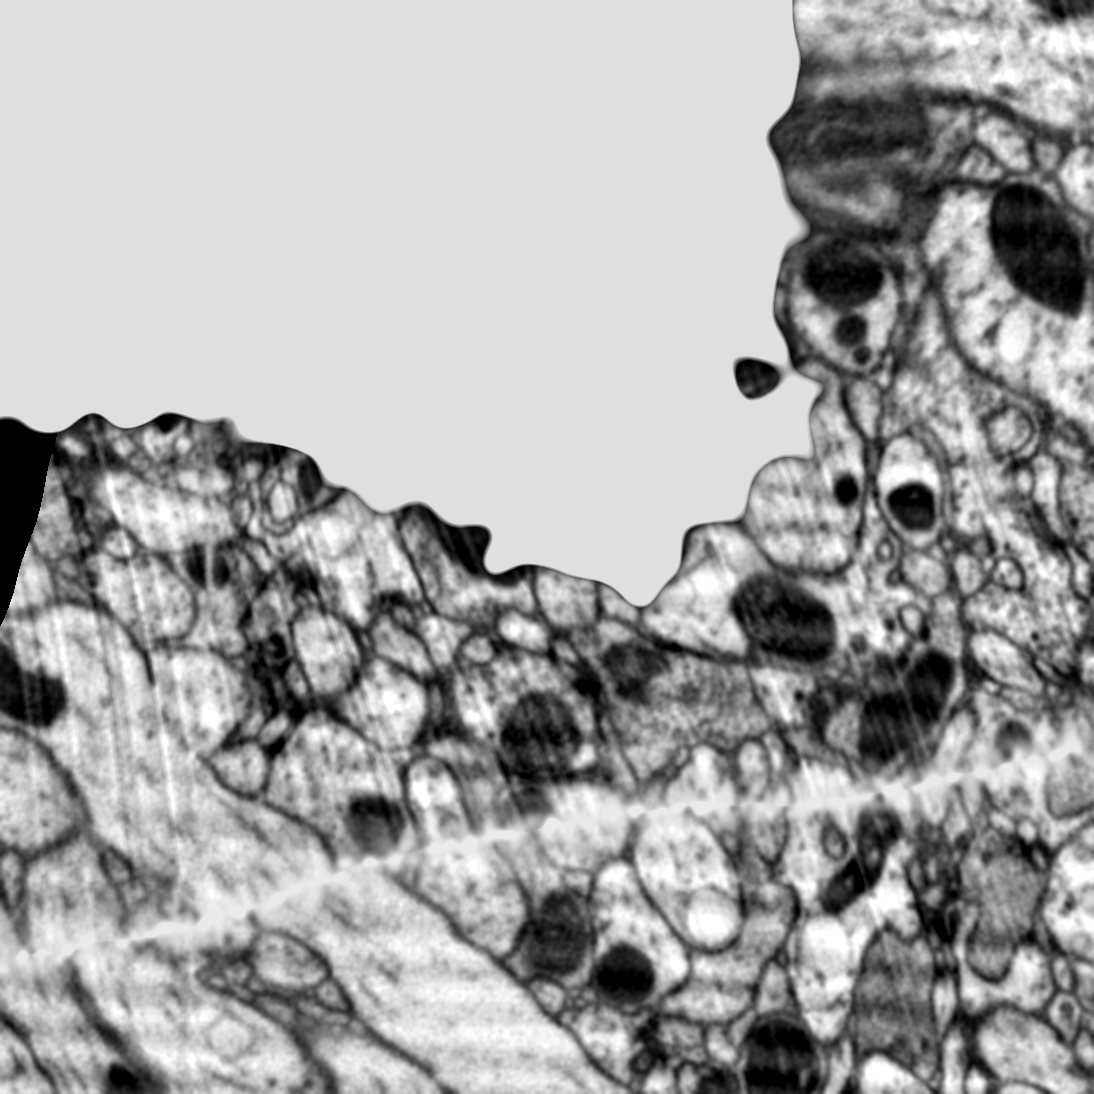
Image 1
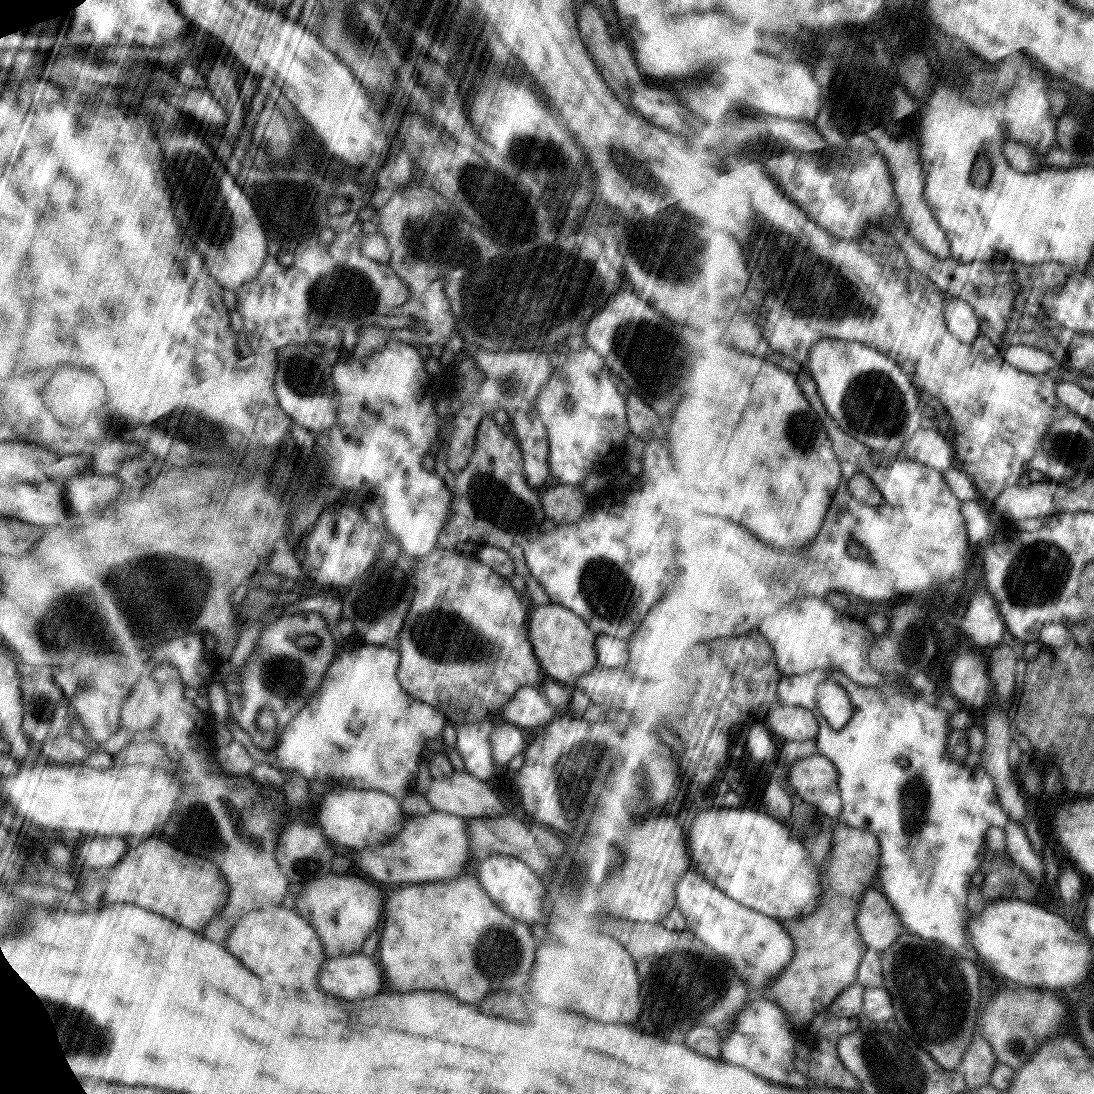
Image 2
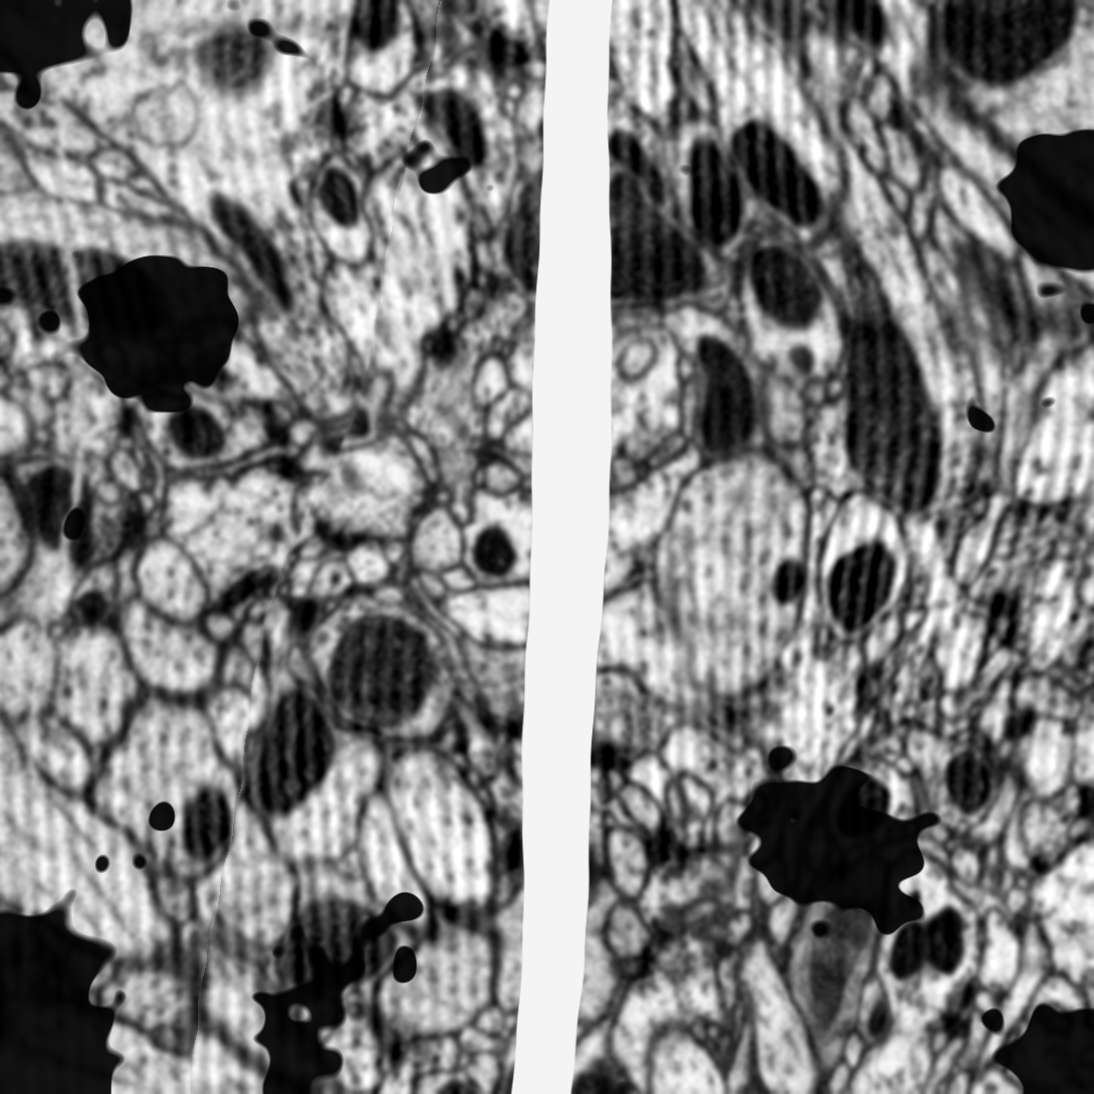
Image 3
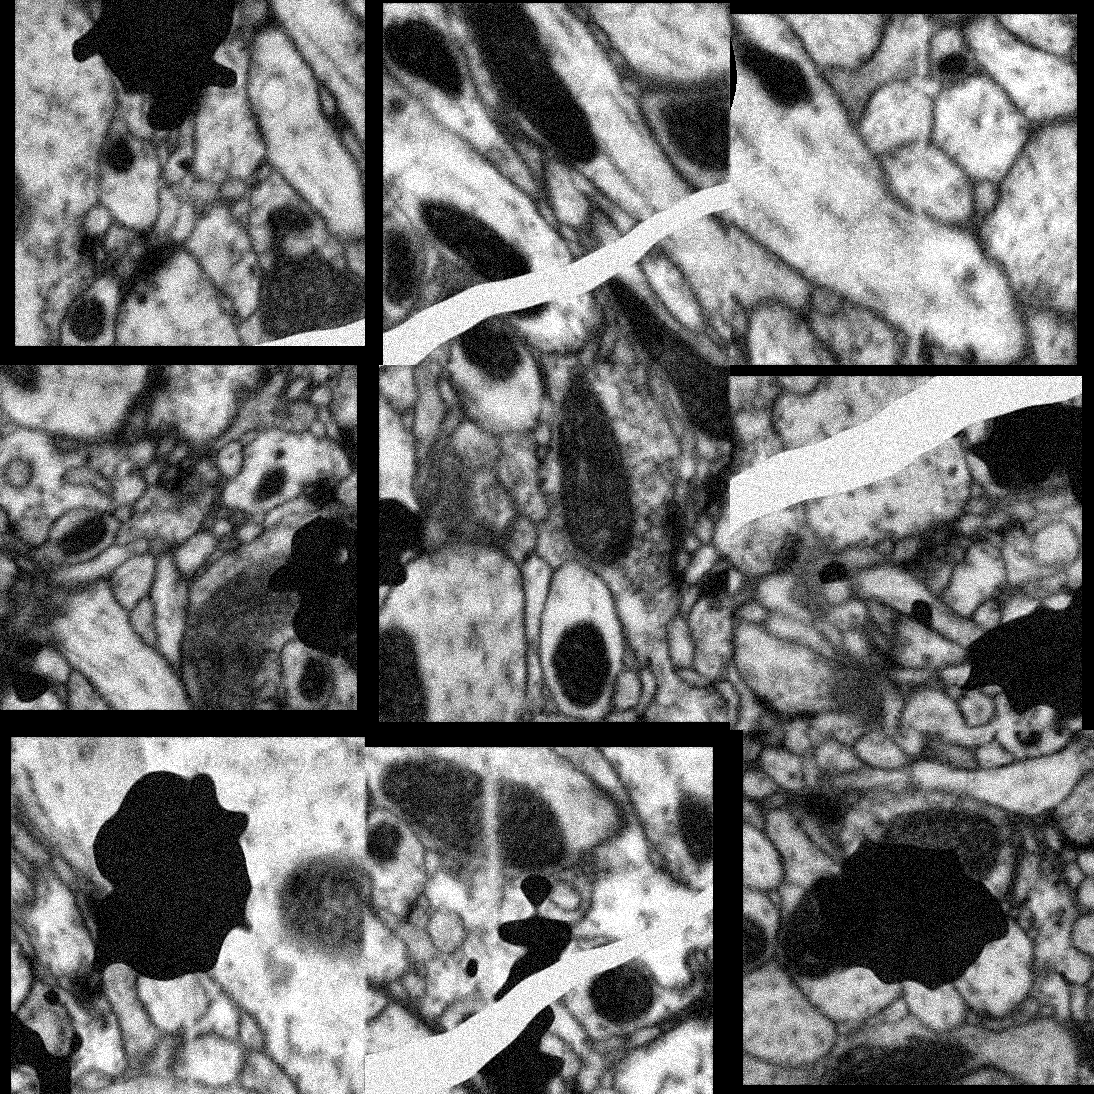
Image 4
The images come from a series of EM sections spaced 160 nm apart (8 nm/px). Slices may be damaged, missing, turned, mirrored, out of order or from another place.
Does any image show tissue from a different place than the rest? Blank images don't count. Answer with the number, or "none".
none

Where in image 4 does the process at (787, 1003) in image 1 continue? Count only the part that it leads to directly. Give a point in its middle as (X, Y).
(880, 1069)

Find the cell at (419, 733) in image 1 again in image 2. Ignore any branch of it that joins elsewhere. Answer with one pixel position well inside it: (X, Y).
(434, 847)

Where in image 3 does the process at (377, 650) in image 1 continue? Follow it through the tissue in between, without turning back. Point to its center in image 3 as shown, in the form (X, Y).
(313, 787)

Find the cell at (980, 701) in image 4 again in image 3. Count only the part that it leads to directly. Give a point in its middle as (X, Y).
(447, 415)

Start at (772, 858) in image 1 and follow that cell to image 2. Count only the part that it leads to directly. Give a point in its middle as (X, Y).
(816, 777)

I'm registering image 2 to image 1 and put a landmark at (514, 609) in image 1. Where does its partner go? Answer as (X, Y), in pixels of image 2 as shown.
(534, 698)

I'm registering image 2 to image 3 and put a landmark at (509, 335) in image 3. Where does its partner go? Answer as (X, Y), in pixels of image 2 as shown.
(502, 393)

